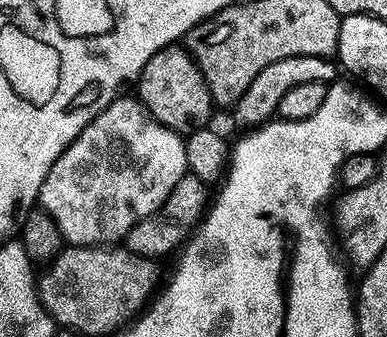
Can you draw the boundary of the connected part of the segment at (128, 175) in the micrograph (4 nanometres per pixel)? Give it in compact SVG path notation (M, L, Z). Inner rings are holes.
M117 97L94 121L85 125L80 136L54 161L50 173L46 173L46 181L42 181L39 206L56 222L69 246L101 246L123 240L136 222L163 208L174 185L187 174L183 136L161 127L140 106L139 98L124 98Z

